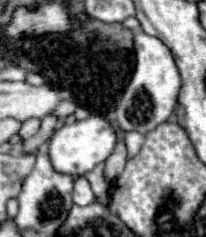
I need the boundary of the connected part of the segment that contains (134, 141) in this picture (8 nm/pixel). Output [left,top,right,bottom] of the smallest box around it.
[125,132,145,158]

